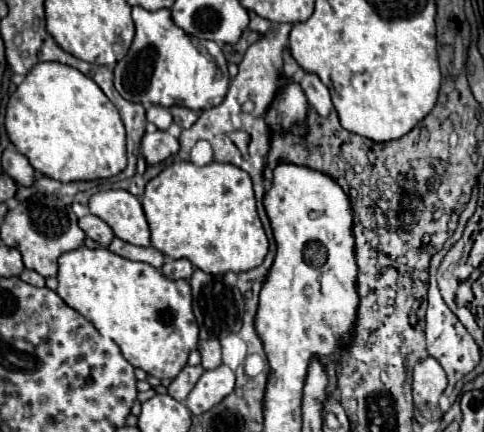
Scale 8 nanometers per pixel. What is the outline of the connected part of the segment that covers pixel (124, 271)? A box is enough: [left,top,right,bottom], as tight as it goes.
[57,247,199,379]

